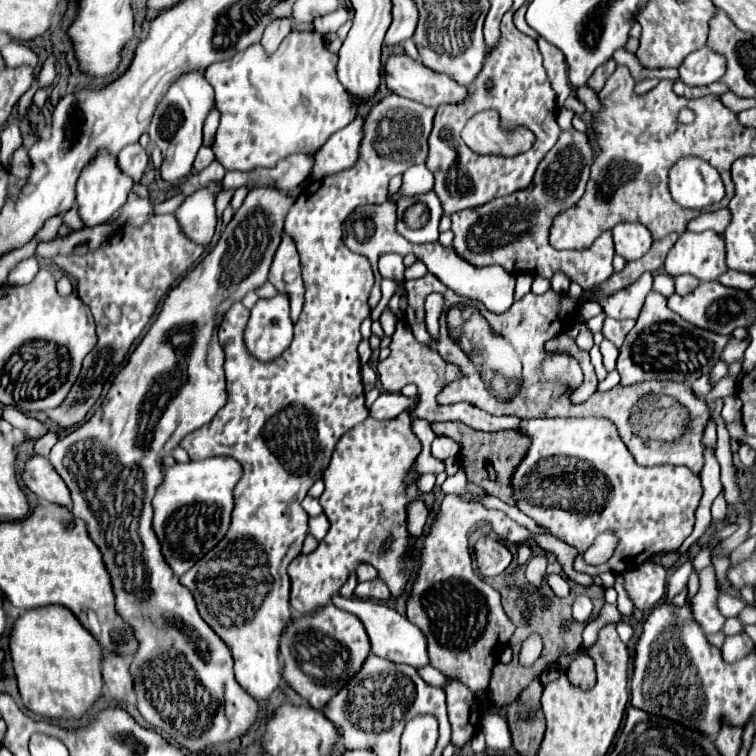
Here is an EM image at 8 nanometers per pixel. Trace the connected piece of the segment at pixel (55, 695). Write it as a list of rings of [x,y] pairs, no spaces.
[[[65,606],[33,608],[23,614],[11,632],[11,656],[23,704],[37,716],[81,718],[101,696],[103,650]]]

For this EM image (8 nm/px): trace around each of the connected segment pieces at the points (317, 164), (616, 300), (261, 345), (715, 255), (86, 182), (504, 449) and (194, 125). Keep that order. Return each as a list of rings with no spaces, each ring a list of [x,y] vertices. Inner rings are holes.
[[[357,116],[347,128],[339,130],[337,134],[333,134],[333,138],[329,138],[329,142],[313,156],[313,170],[309,176],[311,180],[337,174],[345,168],[351,168],[357,162],[359,142],[363,138],[361,126],[363,116]]]
[[[645,272],[641,278],[637,278],[631,286],[627,286],[625,290],[619,290],[611,296],[603,296],[603,298],[589,298],[601,304],[603,312],[611,318],[637,318],[641,312],[641,306],[645,302],[645,296],[649,294],[653,284],[653,276],[649,272]]]
[[[277,294],[269,300],[259,298],[255,302],[255,306],[251,308],[249,322],[245,326],[245,348],[249,350],[249,354],[253,354],[261,362],[269,362],[269,360],[281,356],[289,348],[291,340],[293,340],[293,322],[289,318],[289,300],[287,300],[287,296]]]
[[[713,230],[685,232],[671,248],[663,270],[669,276],[693,274],[701,282],[717,280],[729,268],[725,266],[725,242]]]
[[[101,152],[93,158],[89,166],[83,168],[79,180],[77,180],[77,204],[79,204],[79,216],[85,226],[97,226],[107,222],[127,200],[127,192],[133,188],[133,180],[125,176],[117,168],[115,156],[109,156],[107,152]]]
[[[435,422],[431,424],[433,432],[439,434],[439,436],[449,436],[453,440],[457,440],[461,444],[461,452],[459,452],[459,462],[463,464],[465,472],[467,472],[467,480],[485,488],[491,496],[499,496],[503,502],[507,502],[509,506],[513,506],[513,494],[511,494],[511,474],[513,470],[519,466],[519,462],[523,460],[523,456],[527,454],[527,448],[529,448],[529,438],[525,438],[519,430],[503,430],[503,432],[493,432],[493,434],[487,434],[487,432],[479,432],[479,430],[473,430],[461,422]],[[491,458],[493,458],[493,468],[497,472],[497,482],[493,482],[489,478],[489,472],[487,472],[487,466],[491,464]]]
[[[189,72],[183,74],[165,94],[161,104],[155,110],[155,116],[149,126],[149,138],[161,148],[163,152],[163,164],[161,164],[161,178],[163,182],[175,186],[189,176],[193,168],[193,160],[197,156],[197,150],[201,148],[201,128],[203,120],[207,118],[209,110],[213,108],[213,88],[203,78],[203,72]]]

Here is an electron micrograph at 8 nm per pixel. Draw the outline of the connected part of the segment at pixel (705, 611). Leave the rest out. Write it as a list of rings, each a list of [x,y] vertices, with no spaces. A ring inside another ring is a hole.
[[[715,566],[701,570],[701,588],[691,600],[691,610],[695,620],[701,624],[705,634],[715,634],[723,628],[725,616],[717,610],[717,586],[715,586]]]

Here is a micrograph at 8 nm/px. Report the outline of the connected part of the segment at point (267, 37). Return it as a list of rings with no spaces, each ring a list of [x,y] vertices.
[[[277,18],[265,28],[261,38],[261,46],[265,48],[265,52],[272,54],[277,50],[285,36],[291,32],[291,24],[293,24],[291,18]]]

